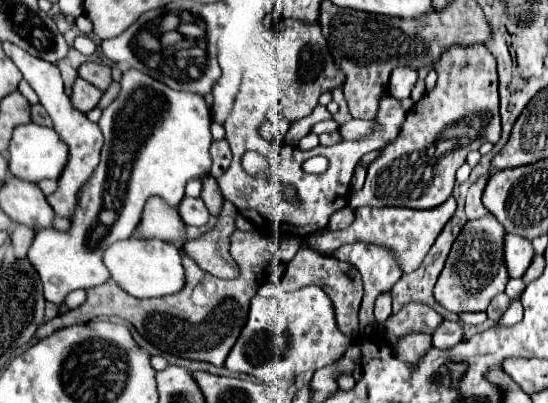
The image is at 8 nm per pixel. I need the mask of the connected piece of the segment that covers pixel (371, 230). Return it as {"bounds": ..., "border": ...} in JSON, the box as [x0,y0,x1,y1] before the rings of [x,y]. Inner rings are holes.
{"bounds":[305,198,455,274],"border":[[[449,198],[445,204],[437,206],[435,210],[411,210],[411,208],[357,208],[355,210],[355,220],[349,228],[341,232],[329,232],[321,230],[313,236],[307,236],[305,242],[311,244],[313,250],[317,252],[333,252],[343,244],[353,244],[353,242],[367,242],[367,244],[379,244],[385,248],[391,248],[403,268],[403,274],[415,272],[423,258],[427,256],[429,248],[441,234],[443,226],[449,222],[449,218],[455,212],[455,198]]]}

